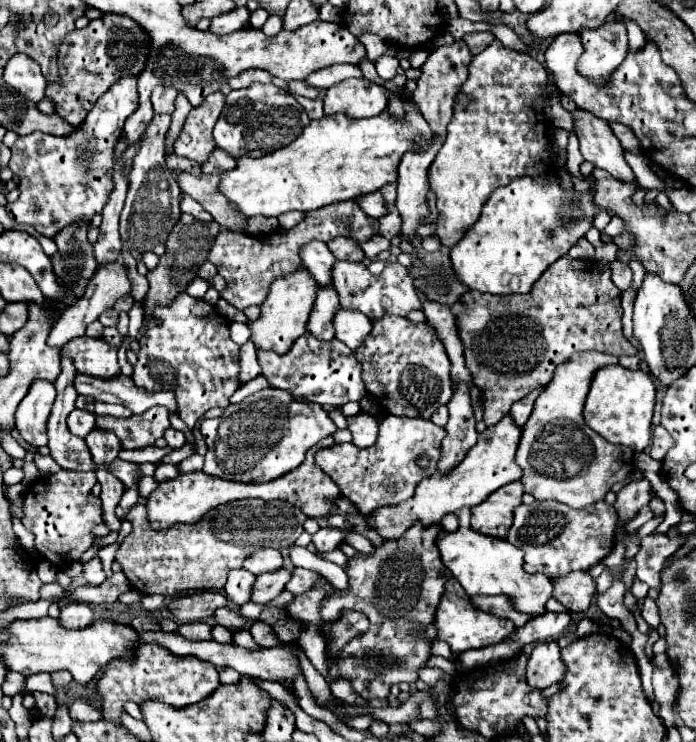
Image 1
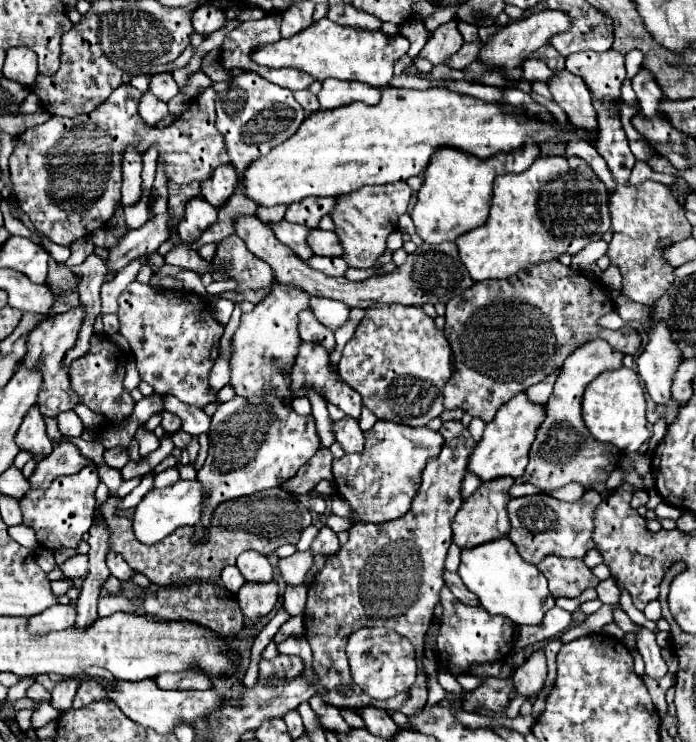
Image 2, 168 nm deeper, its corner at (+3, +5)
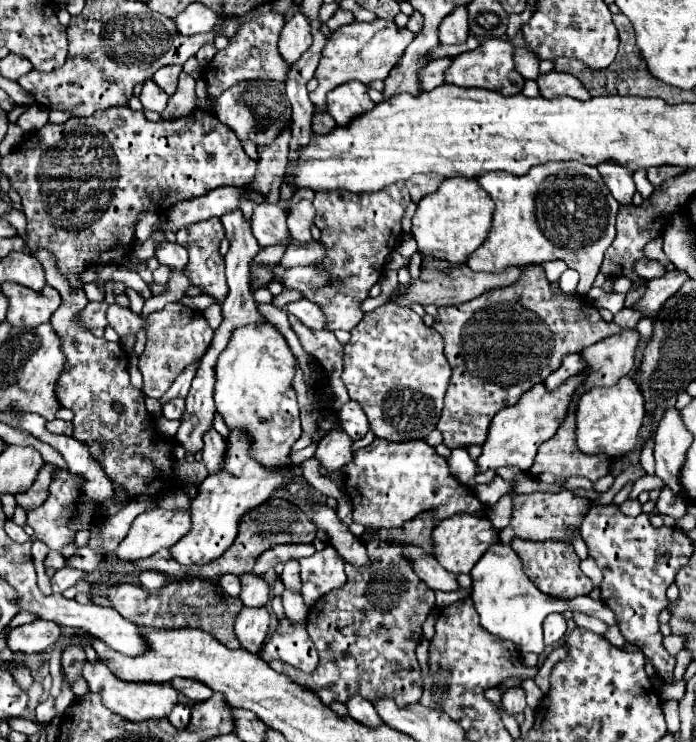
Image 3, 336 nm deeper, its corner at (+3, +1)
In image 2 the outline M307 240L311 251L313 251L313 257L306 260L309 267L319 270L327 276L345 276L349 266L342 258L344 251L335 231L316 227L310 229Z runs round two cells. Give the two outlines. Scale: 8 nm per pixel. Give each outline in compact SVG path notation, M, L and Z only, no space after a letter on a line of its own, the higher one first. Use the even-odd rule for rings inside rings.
M321 228L310 229L308 233L308 244L313 251L313 255L342 257L343 248L339 241L339 237L335 235L335 231L322 230Z
M313 255L310 260L306 260L309 267L323 272L332 277L344 277L349 270L347 262L342 257L317 256Z

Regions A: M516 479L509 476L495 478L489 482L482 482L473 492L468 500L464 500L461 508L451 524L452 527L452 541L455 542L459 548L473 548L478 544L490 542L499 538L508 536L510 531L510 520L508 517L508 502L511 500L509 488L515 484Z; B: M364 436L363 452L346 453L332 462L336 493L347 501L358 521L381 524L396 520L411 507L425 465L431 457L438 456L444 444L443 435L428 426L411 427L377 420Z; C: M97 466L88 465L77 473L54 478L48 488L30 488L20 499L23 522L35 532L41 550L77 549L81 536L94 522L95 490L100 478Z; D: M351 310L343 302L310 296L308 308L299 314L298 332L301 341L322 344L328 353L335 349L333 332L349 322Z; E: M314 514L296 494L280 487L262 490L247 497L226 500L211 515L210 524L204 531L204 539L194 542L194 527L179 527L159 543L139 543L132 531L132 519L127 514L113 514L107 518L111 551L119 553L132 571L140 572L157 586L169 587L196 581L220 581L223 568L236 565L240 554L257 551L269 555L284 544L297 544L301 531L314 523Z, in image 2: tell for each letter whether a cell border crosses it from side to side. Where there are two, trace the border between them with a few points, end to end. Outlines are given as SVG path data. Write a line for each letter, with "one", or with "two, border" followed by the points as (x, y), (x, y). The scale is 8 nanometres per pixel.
A: one
B: one
C: one
D: two, border (308, 307), (314, 316), (332, 332)
E: one

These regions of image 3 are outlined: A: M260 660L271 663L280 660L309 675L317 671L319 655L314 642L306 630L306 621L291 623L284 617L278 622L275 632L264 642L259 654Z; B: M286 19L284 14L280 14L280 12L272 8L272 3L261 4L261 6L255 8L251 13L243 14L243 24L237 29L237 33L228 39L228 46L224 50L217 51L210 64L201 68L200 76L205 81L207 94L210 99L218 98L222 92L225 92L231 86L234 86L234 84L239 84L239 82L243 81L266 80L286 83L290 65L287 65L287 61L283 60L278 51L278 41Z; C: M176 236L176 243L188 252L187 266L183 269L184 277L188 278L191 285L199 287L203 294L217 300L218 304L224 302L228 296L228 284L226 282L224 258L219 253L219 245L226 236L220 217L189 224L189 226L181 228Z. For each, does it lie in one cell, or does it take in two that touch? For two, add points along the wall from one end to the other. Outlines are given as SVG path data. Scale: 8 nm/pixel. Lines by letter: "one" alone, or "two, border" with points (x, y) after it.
A: one
B: one
C: one

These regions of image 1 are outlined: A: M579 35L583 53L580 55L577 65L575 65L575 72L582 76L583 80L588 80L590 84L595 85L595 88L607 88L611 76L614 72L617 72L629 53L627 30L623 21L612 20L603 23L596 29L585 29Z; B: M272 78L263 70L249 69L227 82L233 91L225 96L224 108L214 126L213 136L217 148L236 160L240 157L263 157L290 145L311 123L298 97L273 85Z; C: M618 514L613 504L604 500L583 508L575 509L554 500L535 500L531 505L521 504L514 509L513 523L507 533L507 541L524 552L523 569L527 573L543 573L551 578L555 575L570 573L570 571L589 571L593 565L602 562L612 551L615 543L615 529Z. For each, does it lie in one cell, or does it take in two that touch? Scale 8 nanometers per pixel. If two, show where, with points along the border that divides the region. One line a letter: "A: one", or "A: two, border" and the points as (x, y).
A: one
B: two, border (271, 82), (254, 81), (244, 87), (233, 90)
C: one

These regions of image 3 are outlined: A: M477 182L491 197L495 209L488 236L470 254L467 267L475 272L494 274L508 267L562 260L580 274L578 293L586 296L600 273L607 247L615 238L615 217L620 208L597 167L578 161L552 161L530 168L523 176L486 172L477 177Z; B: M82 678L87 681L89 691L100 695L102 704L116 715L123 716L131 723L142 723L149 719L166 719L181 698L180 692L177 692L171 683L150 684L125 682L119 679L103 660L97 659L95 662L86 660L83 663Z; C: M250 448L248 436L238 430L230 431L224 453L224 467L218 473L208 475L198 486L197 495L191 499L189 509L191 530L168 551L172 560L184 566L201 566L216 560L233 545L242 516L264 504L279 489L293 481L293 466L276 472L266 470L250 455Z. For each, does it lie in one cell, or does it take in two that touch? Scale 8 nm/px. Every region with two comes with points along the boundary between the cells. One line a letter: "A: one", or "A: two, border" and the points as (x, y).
A: one
B: one
C: one

